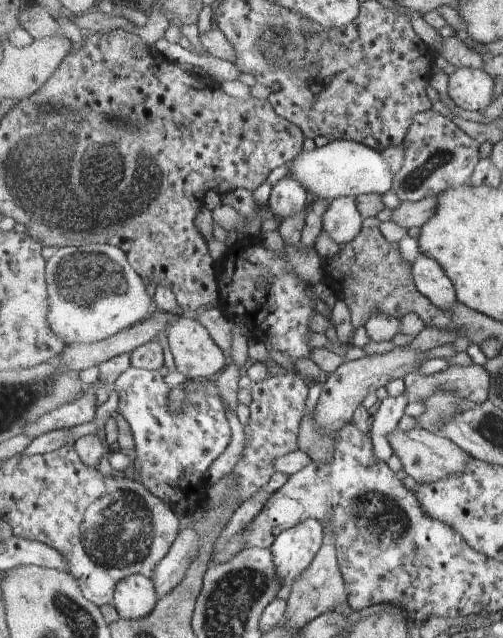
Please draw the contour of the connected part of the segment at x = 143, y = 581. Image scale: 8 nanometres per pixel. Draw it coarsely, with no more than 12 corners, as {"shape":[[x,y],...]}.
{"shape":[[131,575],[114,606],[126,620],[147,619],[161,601],[154,580]]}

